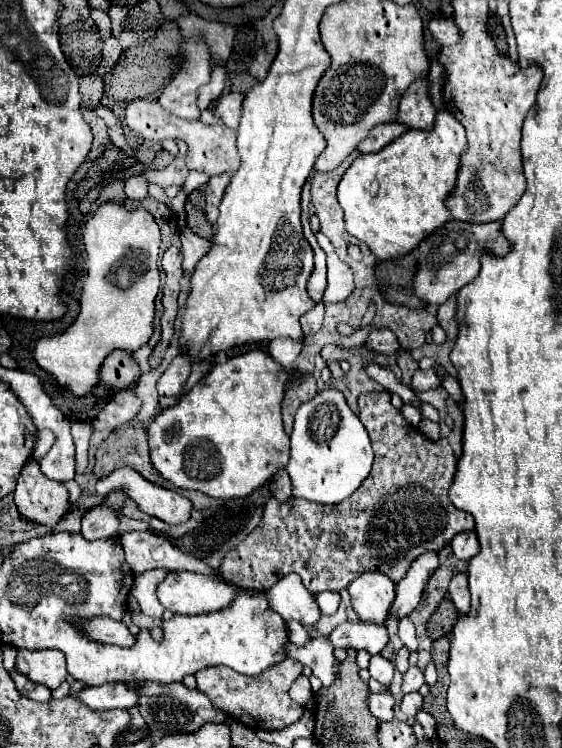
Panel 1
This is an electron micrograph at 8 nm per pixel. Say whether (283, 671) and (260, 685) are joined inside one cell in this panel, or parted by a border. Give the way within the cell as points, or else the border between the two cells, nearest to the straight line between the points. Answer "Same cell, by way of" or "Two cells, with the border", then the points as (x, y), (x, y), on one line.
Same cell, by way of (273, 672)

